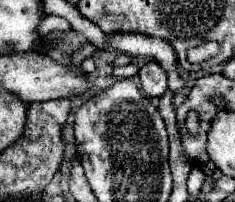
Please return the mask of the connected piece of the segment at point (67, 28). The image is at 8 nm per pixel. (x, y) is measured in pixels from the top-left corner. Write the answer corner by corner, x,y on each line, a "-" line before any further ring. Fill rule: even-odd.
47,16
41,26
39,26
39,32
43,36
55,32
55,34
67,34
67,32
73,32
73,26
65,20
65,18
59,18
59,16

